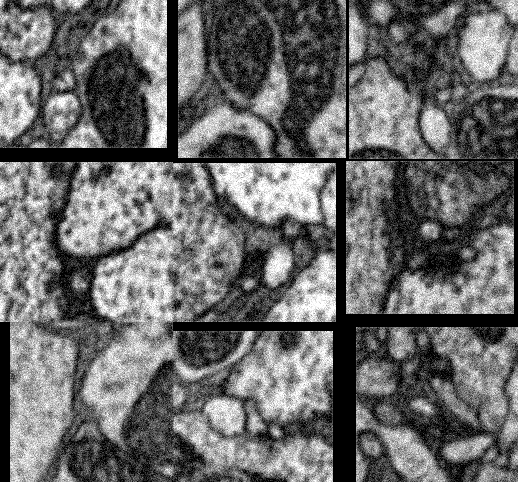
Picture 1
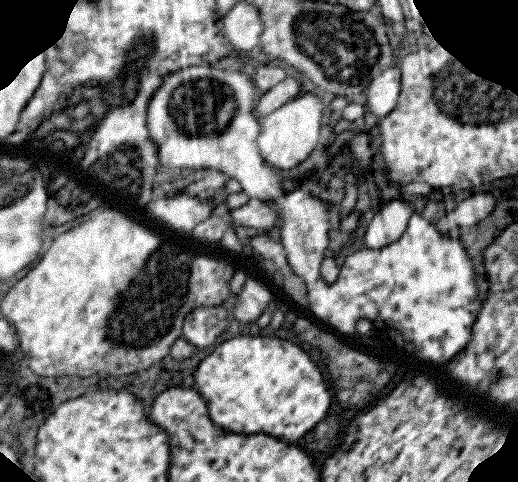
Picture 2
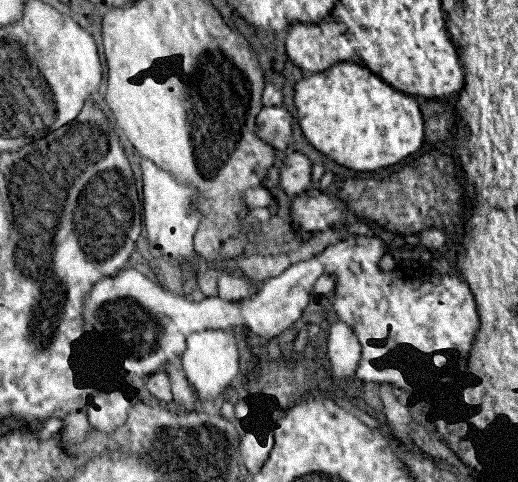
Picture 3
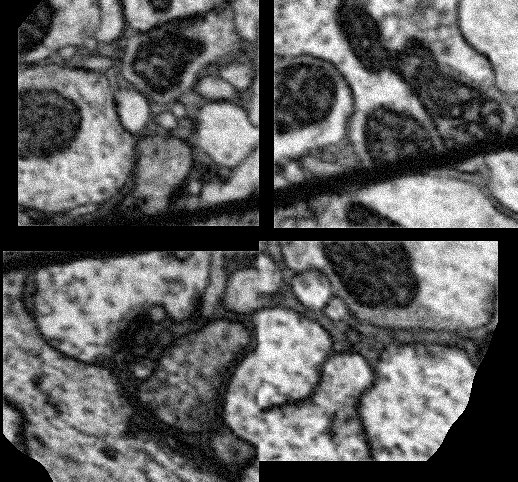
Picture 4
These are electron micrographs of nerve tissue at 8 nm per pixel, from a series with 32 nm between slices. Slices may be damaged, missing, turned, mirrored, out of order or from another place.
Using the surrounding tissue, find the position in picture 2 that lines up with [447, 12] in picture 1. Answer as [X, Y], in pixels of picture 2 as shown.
[299, 180]

